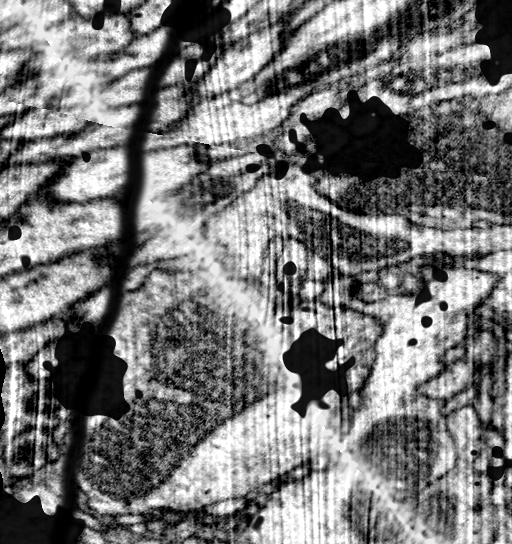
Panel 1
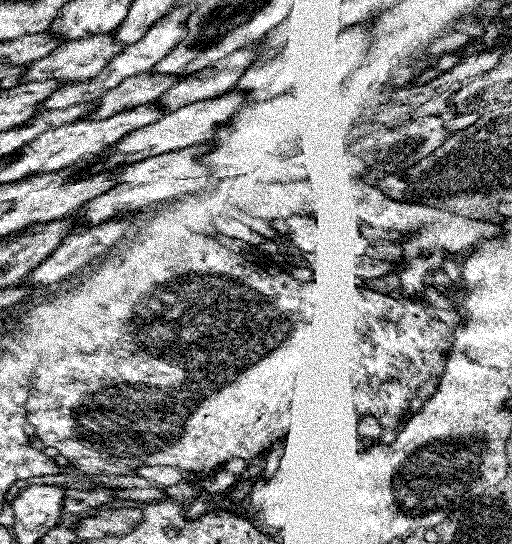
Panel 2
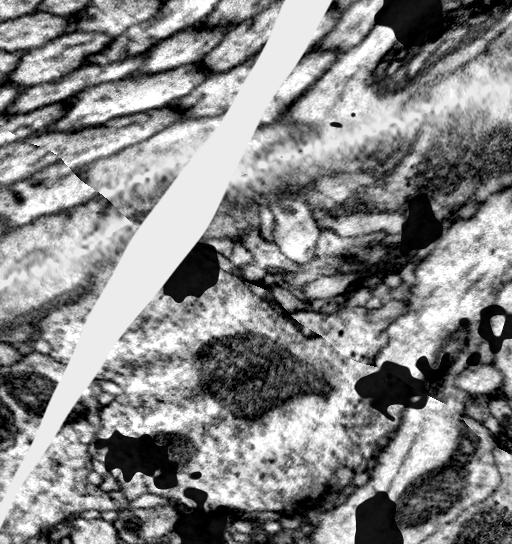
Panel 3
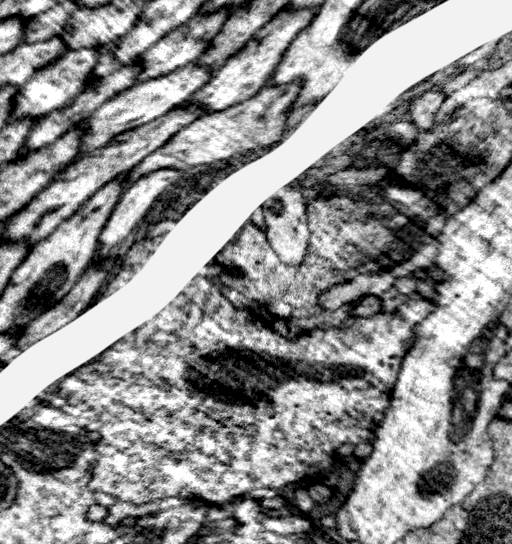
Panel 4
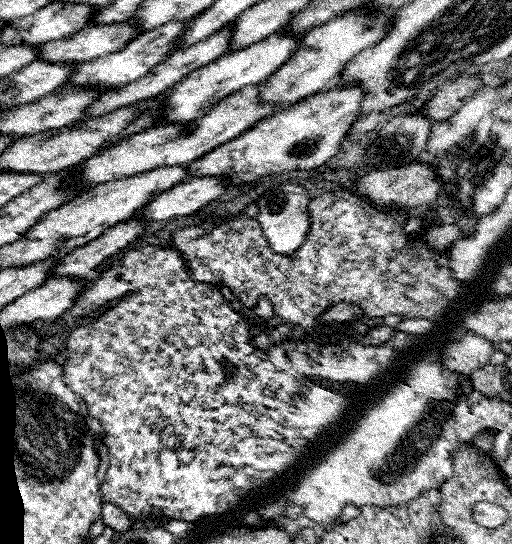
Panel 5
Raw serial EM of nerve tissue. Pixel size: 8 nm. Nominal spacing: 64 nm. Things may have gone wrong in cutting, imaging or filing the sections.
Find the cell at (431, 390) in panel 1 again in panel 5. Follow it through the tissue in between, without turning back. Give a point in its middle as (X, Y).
(463, 357)

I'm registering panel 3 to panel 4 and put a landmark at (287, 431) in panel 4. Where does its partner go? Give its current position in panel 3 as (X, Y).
(280, 454)

